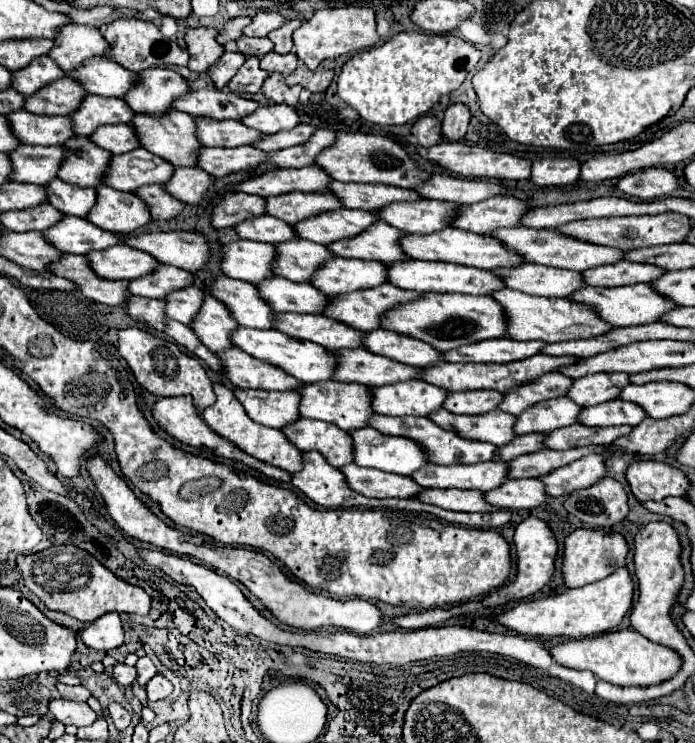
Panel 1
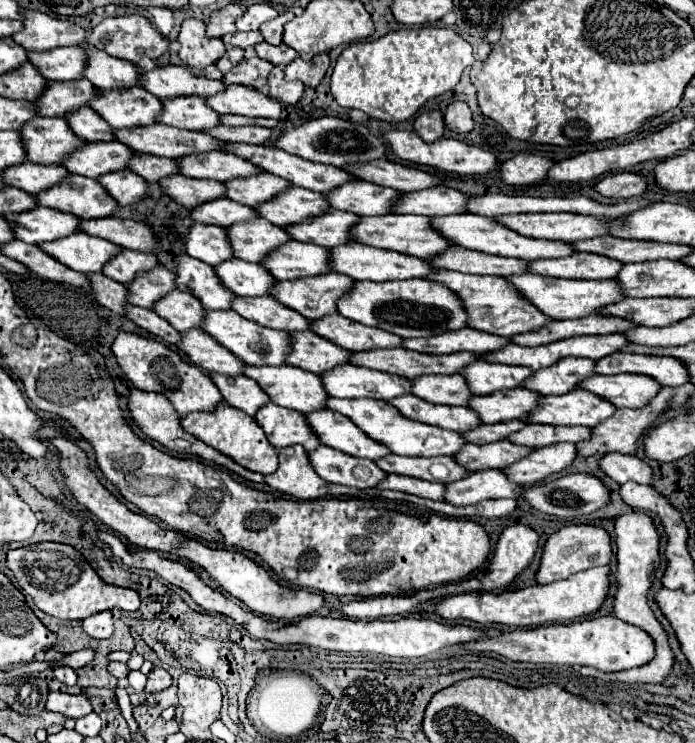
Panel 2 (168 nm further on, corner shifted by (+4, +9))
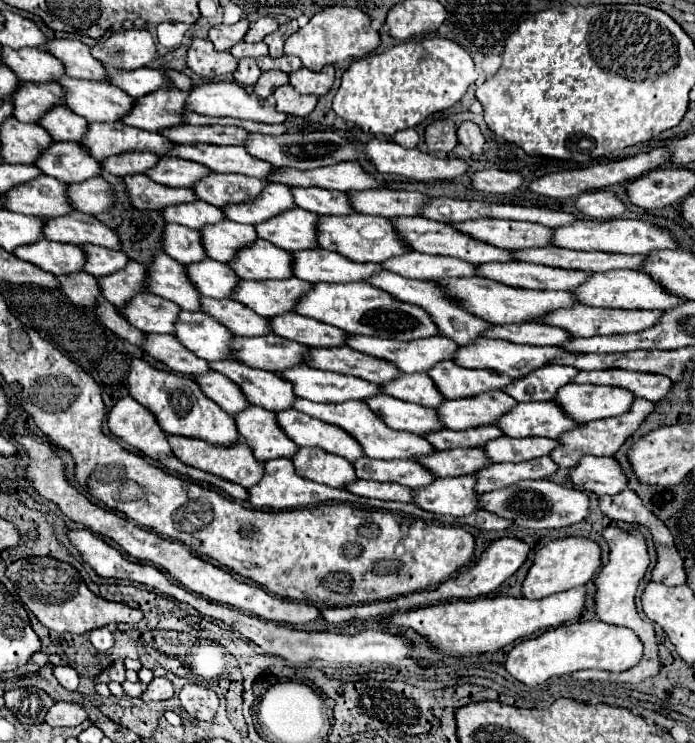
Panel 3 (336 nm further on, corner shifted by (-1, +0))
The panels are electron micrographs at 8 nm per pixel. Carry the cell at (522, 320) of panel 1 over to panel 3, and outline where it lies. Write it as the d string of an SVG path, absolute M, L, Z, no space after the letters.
M381 271L379 275L373 275L371 279L367 279L367 283L391 293L393 297L397 297L405 303L415 303L421 309L425 309L435 319L439 333L453 339L459 345L465 345L465 343L471 343L471 341L483 337L483 331L487 331L487 327L493 327L493 323L487 323L485 319L471 315L465 307L459 307L459 303L455 303L455 299L447 299L447 291L443 291L443 287L435 287L433 281L417 281L417 279L407 279L407 277L395 275L391 271Z

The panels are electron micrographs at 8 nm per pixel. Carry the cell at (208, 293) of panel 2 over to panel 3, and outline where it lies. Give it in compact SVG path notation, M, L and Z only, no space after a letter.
M165 253L155 255L149 267L149 293L171 299L185 311L199 311L199 289L191 283L187 267Z

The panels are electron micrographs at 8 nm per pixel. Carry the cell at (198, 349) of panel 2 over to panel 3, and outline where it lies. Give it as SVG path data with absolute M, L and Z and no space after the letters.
M147 335L147 341L143 343L143 349L163 361L171 371L183 373L183 375L205 375L211 373L211 367L207 361L199 359L197 355L191 355L187 347L181 347L181 343L173 335Z

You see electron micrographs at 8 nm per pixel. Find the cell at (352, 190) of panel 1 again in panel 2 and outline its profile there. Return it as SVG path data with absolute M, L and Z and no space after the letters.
M230 142L228 146L224 146L228 154L234 154L234 156L240 156L248 162L252 162L254 166L262 168L264 172L270 172L274 176L280 176L288 182L292 182L294 186L302 186L306 190L314 190L314 192L326 192L326 190L332 190L334 186L340 186L340 184L346 184L354 178L350 178L350 174L346 174L344 170L338 170L336 166L326 166L326 164L314 164L314 162L306 162L304 158L298 158L294 154L286 154L284 150L274 150L272 146L256 146L256 144L238 144L238 142Z

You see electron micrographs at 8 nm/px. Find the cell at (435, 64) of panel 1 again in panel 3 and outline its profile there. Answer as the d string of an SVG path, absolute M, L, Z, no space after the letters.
M441 37L419 43L405 41L383 53L355 59L341 77L341 87L333 97L333 111L367 133L389 137L419 125L431 113L449 109L475 81L473 59L455 41Z

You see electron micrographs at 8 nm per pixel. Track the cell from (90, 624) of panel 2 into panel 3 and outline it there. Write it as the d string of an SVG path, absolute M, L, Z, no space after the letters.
M99 627L99 631L91 631L91 633L89 633L89 641L91 641L93 647L95 647L97 651L101 651L101 653L107 651L107 649L111 649L113 643L115 643L113 633L111 633L109 627Z

